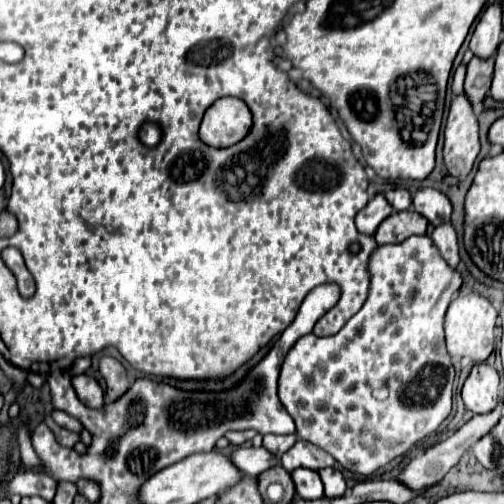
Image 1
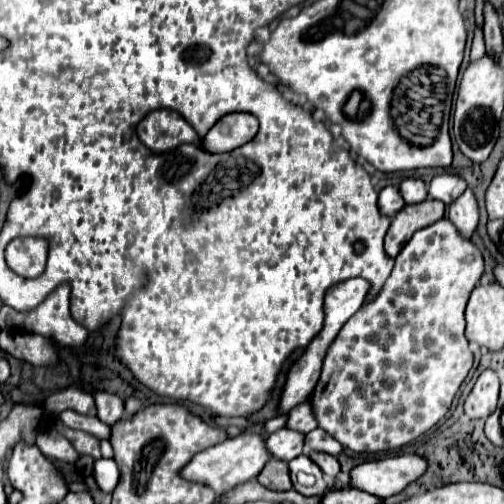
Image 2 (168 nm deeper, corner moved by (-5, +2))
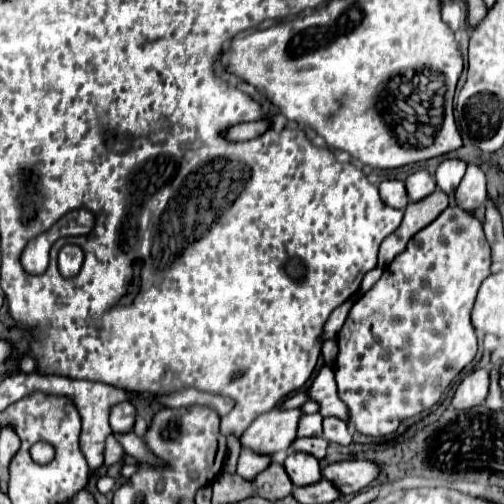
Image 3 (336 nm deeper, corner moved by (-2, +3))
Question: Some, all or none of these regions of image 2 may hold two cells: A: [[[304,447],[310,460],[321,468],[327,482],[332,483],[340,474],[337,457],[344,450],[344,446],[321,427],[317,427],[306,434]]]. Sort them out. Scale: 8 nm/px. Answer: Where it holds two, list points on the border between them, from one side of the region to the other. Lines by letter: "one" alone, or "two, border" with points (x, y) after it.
A: two, border (307, 452), (309, 450), (324, 451), (336, 457)

